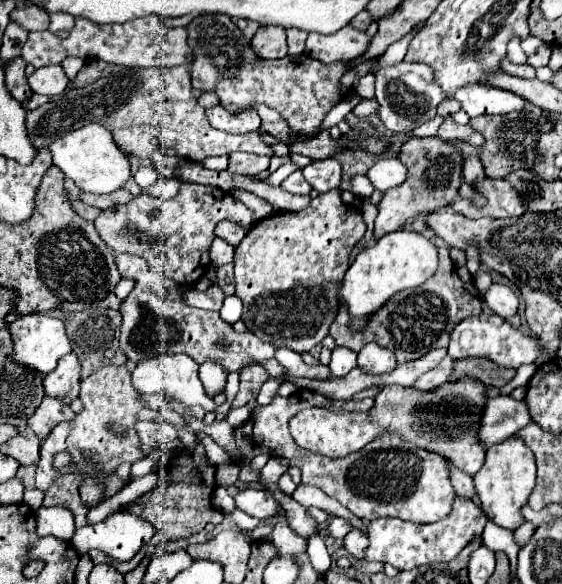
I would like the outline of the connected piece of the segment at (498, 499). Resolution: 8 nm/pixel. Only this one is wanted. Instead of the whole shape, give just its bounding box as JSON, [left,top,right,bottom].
[474,438,536,530]

